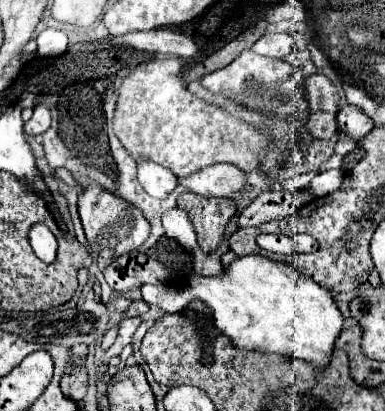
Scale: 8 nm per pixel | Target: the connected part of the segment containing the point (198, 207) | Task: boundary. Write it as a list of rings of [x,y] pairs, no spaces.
[[[181,193],[177,197],[177,207],[189,215],[199,247],[205,253],[211,253],[217,249],[217,245],[223,239],[223,231],[229,219],[237,211],[233,199],[201,197],[195,193]]]

